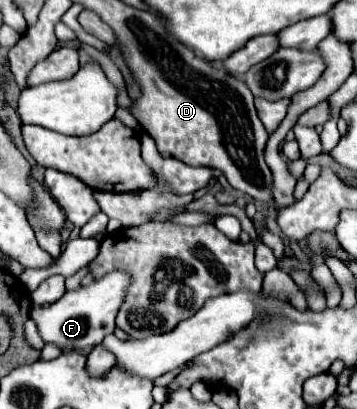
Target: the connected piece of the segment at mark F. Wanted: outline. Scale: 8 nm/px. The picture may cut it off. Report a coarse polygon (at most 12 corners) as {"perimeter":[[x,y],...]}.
{"perimeter":[[113,271],[51,305],[31,303],[45,343],[95,347],[115,329],[129,275]]}

